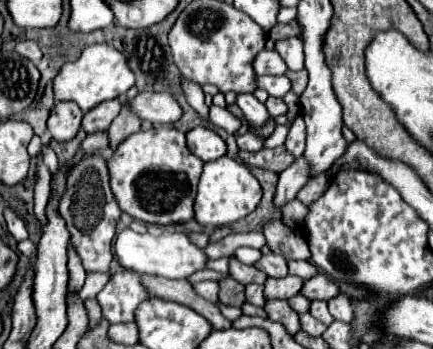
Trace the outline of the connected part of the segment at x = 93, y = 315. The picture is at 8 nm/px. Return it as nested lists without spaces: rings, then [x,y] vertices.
[[[86,299],[84,309],[86,309],[86,315],[88,315],[88,331],[90,331],[92,327],[96,327],[100,323],[102,313],[100,313],[100,307],[98,307],[96,299]]]

